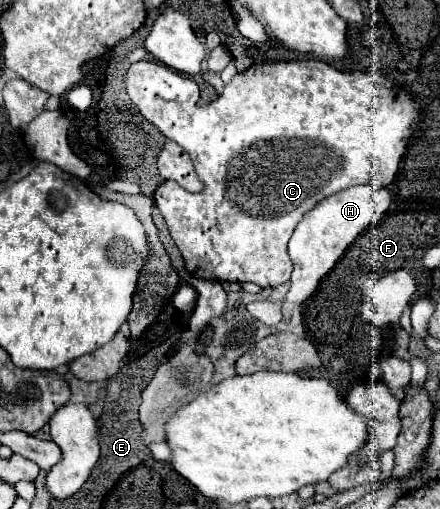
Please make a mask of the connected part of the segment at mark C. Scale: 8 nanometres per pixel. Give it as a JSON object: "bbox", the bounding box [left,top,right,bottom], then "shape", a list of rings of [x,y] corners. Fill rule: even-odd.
{"bbox":[127,59,419,287],"shape":[[[143,59],[137,61],[129,67],[127,71],[127,95],[131,97],[131,101],[137,105],[137,109],[143,113],[143,117],[147,121],[151,121],[167,139],[179,143],[191,157],[197,177],[203,183],[203,191],[199,193],[189,193],[185,189],[181,189],[175,181],[165,181],[163,185],[157,187],[155,191],[155,203],[159,213],[163,215],[167,229],[177,245],[177,249],[183,255],[185,261],[185,269],[199,277],[199,279],[215,279],[215,281],[251,281],[257,283],[259,287],[277,287],[285,281],[289,281],[291,277],[291,259],[287,255],[287,241],[293,233],[293,229],[297,227],[297,223],[301,221],[301,217],[313,209],[321,199],[347,189],[351,185],[361,185],[361,183],[369,183],[375,187],[387,187],[401,165],[401,159],[407,151],[407,143],[411,139],[411,133],[417,125],[419,119],[419,105],[415,101],[411,101],[409,93],[403,89],[395,89],[391,85],[387,85],[387,77],[379,75],[379,73],[363,73],[363,71],[353,71],[353,73],[343,73],[337,71],[335,67],[319,61],[319,59],[311,59],[311,61],[289,61],[289,63],[261,63],[261,65],[253,65],[243,73],[237,73],[235,79],[231,83],[225,85],[223,95],[213,101],[207,107],[197,105],[199,101],[199,85],[193,77],[189,75],[181,75],[161,63],[157,63],[155,59]]]}

